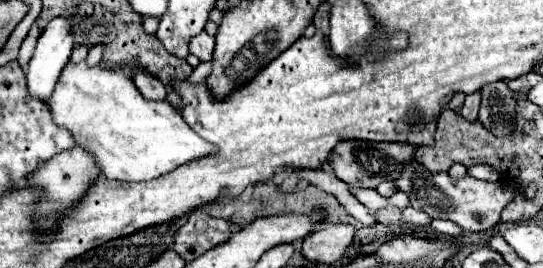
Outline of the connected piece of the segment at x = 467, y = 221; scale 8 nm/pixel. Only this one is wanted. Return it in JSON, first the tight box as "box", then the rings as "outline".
{"box":[396,161,516,231],"outline":[[[412,161],[396,181],[398,189],[408,193],[410,205],[414,209],[426,211],[434,219],[450,219],[466,231],[486,231],[500,223],[500,213],[516,197],[516,187],[508,187],[502,181],[478,181],[474,177],[464,177],[460,181],[448,177],[448,173],[430,173],[420,163]]]}

